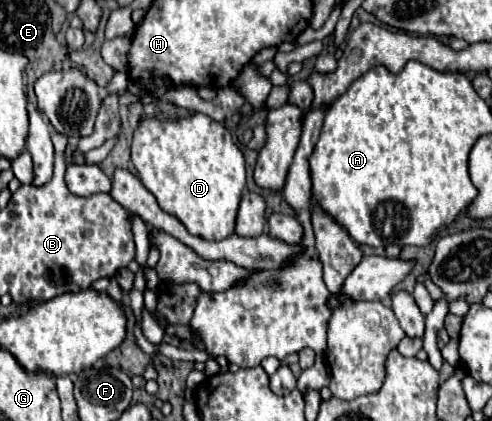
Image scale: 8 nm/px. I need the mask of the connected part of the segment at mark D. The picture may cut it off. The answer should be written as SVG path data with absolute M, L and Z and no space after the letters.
M194 113L176 121L144 117L134 133L132 163L144 187L158 199L158 205L170 215L178 217L190 233L200 233L200 237L210 241L222 241L234 233L240 197L246 187L246 169L242 151L236 147L230 131L222 123L210 119L204 113Z

